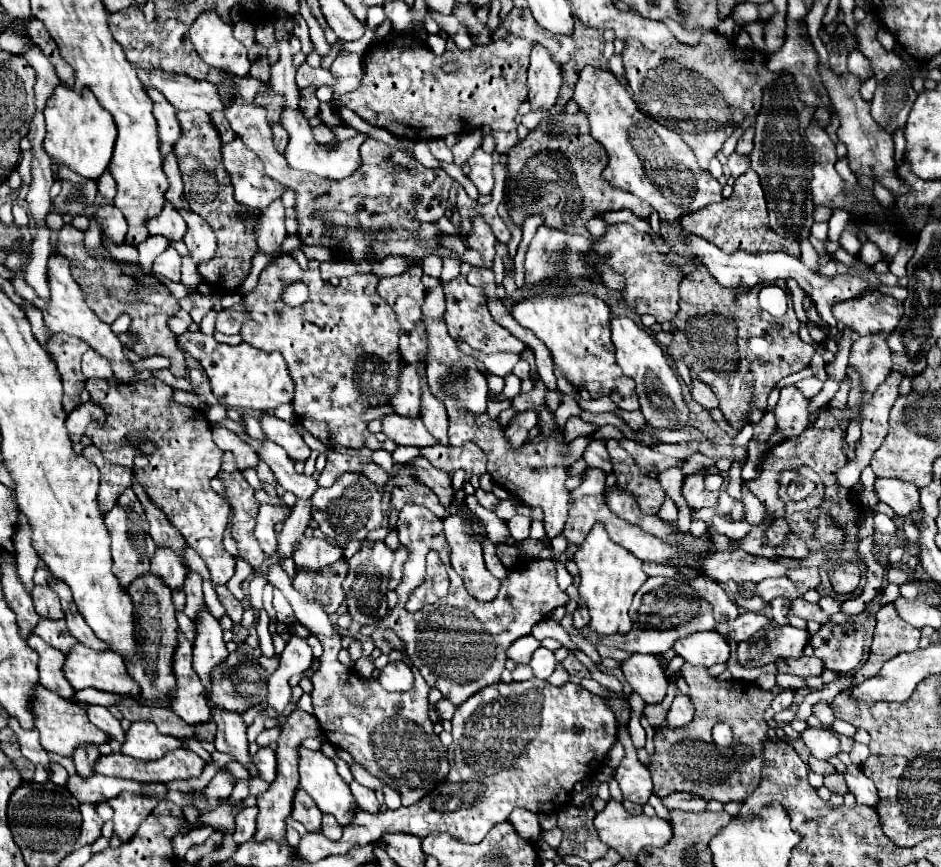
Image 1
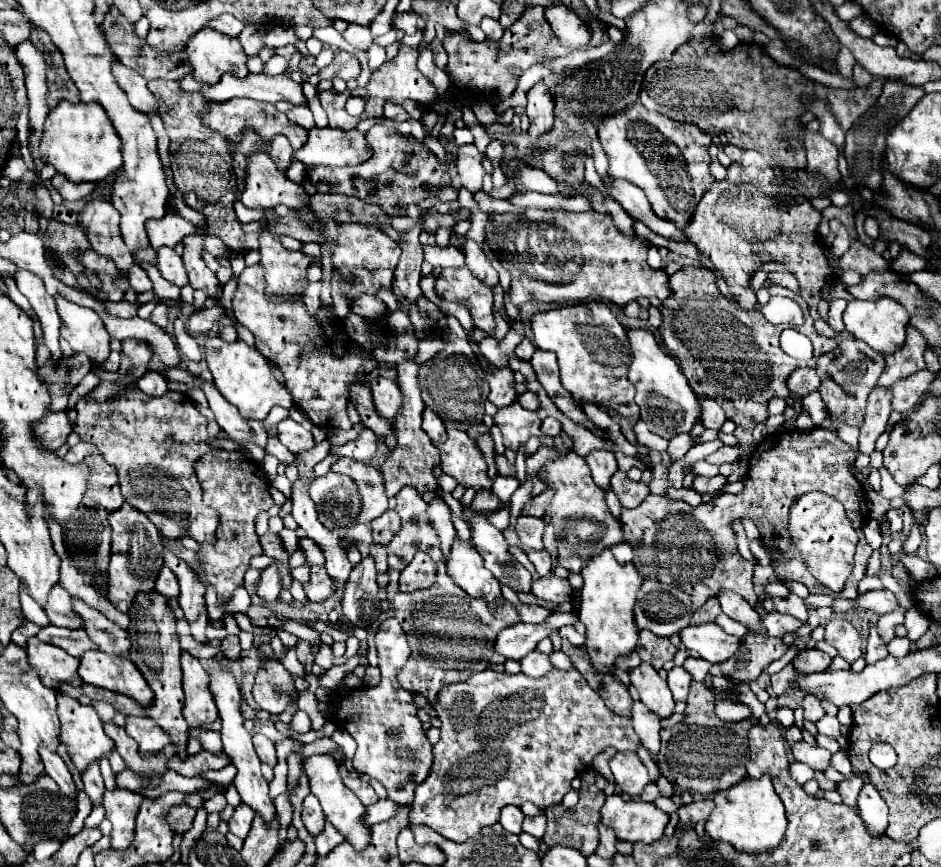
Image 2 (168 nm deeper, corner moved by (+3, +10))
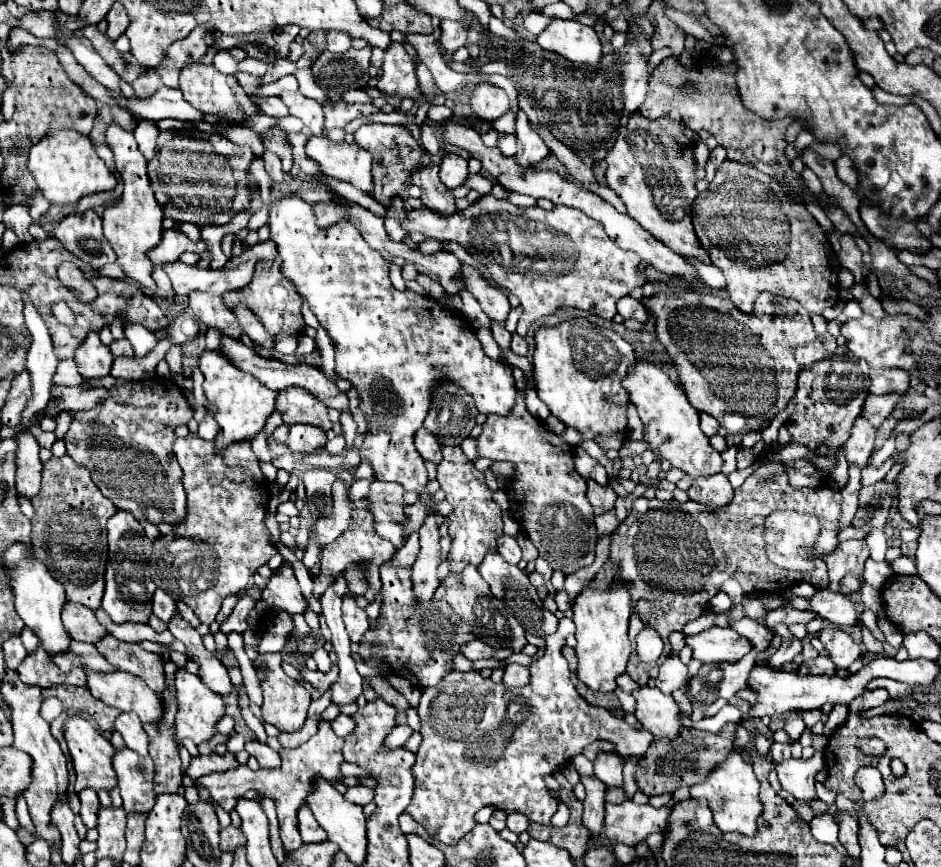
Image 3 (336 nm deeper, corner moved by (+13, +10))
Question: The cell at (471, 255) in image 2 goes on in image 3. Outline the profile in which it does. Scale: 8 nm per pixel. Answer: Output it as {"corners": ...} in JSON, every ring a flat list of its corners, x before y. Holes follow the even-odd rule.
{"corners":[[463,265,463,279,467,283,469,293,473,293,473,297,479,301,479,305,487,313,487,317,499,325,505,325,507,315,511,311,509,299,503,293,499,293,497,289,489,287,483,279,479,279,479,271,471,265]]}

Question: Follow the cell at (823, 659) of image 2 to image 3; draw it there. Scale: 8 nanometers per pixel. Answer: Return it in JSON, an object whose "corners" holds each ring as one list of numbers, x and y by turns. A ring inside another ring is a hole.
{"corners":[[819,655,819,657,803,663,801,669,799,669,799,673,807,673,807,675,809,673,813,673,813,675,835,675,837,667,833,665,833,661,829,657]]}

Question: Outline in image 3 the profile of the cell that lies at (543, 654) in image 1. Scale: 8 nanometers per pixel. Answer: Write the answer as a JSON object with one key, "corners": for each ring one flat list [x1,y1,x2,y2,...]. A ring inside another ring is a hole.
{"corners":[[511,663,505,667,505,673,503,673,503,685,509,687,509,689,515,689,515,687,523,687,529,683,529,669,523,667,523,665,517,665,517,663]]}

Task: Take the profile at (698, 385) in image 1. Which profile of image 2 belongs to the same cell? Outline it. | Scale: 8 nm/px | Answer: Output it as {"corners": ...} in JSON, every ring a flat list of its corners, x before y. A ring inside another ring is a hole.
{"corners":[[703,397,703,399,701,399,701,409,703,409,703,417,701,417,703,425,705,425,707,429,715,429,715,431,721,429,723,421,725,421,727,417,725,417,723,409,717,405,717,401,715,401,713,397]]}

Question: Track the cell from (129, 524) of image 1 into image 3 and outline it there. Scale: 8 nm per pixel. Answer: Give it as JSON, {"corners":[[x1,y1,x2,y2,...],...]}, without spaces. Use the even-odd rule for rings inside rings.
{"corners":[[117,511,107,521,109,533,109,561,105,573,105,595,103,609,115,623,147,623,151,615,151,595,155,593,155,583,151,579,151,551,153,541,145,537,143,527,129,511]]}

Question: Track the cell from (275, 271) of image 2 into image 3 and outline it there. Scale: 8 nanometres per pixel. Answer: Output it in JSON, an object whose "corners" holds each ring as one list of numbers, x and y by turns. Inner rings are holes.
{"corners":[[257,271,255,277,253,277,253,281,251,281,245,289,241,289,241,295,239,295,239,297,241,298,236,299,234,291,230,291,222,295,222,300,226,307,233,309,243,298,247,309,253,311,253,313,259,317,259,321,263,323,263,327,269,331,269,335,271,335,273,339,275,339,279,333,287,333,287,335,293,335,293,337,301,335,301,331,303,331,303,327,305,327,303,315,301,315,303,299,301,299,301,295,297,295,297,291,295,291,295,287,293,287,293,283,291,283,289,279,285,279,285,277,271,279,271,277,269,277,269,271,263,271,261,275,259,275,259,271]]}

